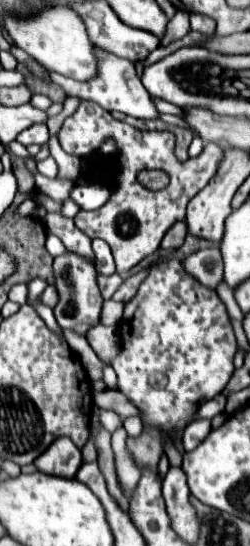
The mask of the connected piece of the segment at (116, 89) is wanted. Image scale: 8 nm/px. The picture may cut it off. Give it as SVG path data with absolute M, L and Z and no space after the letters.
M97 51L97 75L93 79L75 81L75 79L69 79L69 77L57 75L57 73L49 73L49 75L51 75L51 81L57 83L59 87L63 87L63 91L67 95L95 101L97 105L101 105L107 111L121 111L121 113L137 117L137 119L157 119L159 117L149 93L145 91L145 87L141 85L139 77L137 77L135 65L129 59L121 59L107 51Z

